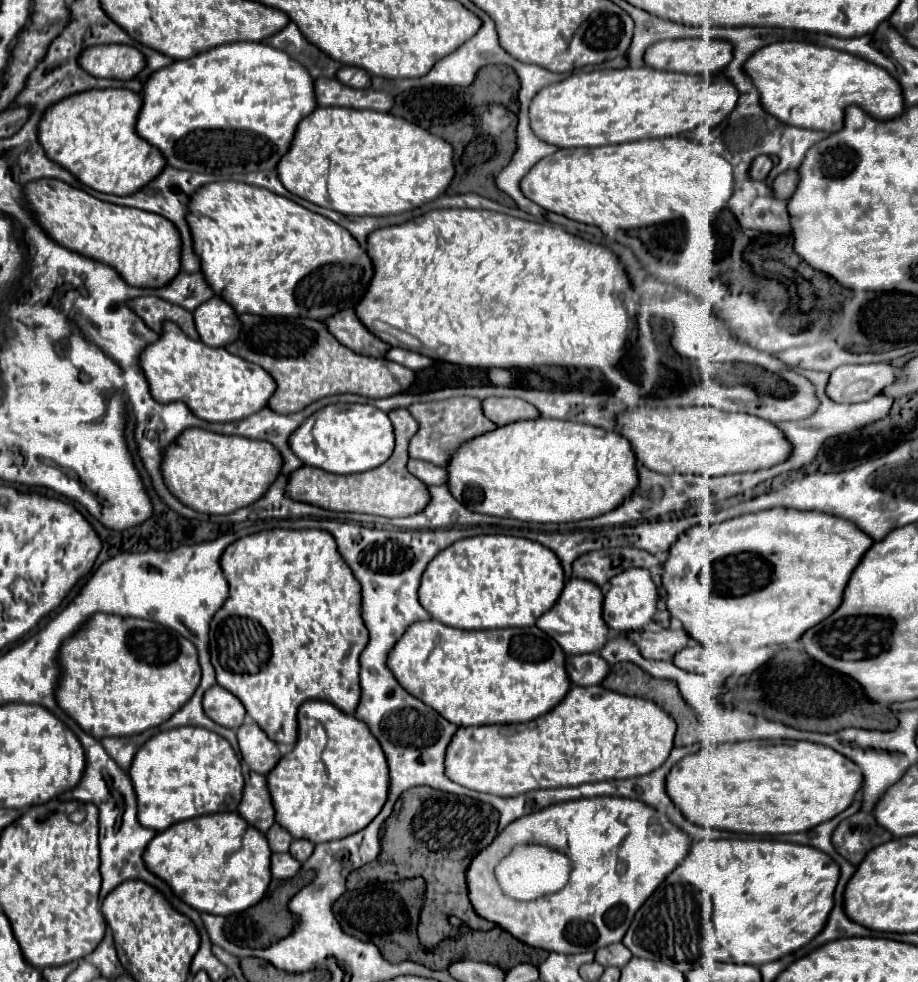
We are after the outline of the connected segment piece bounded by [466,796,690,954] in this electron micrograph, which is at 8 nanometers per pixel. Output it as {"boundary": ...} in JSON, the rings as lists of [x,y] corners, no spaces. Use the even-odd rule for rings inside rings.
{"boundary":[[[598,796],[598,798],[580,798],[572,802],[558,802],[510,822],[502,832],[498,832],[498,836],[484,850],[480,850],[472,858],[466,870],[468,898],[478,916],[494,922],[496,926],[504,928],[514,938],[532,948],[560,954],[578,954],[590,950],[596,952],[598,948],[620,942],[624,938],[636,910],[662,884],[664,876],[672,872],[672,868],[676,868],[680,860],[684,860],[684,856],[688,854],[688,844],[690,840],[684,836],[684,832],[680,832],[680,828],[676,828],[660,812],[648,808],[648,804],[640,800]],[[528,842],[548,844],[550,848],[560,848],[560,852],[568,852],[568,856],[572,856],[574,862],[572,880],[568,882],[568,888],[564,888],[564,892],[558,892],[556,896],[544,896],[544,900],[534,902],[508,900],[508,896],[500,892],[496,878],[492,878],[492,868],[496,866],[496,860],[500,860],[500,856],[506,856],[512,850],[512,846]]]}

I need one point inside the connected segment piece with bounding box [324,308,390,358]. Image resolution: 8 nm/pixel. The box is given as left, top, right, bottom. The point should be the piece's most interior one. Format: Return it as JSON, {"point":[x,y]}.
{"point":[344,325]}

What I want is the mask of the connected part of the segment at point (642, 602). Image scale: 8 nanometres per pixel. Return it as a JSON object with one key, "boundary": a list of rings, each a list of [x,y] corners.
{"boundary":[[[632,568],[626,572],[616,574],[610,582],[608,582],[608,590],[604,592],[604,622],[612,632],[628,632],[628,630],[642,630],[646,628],[650,622],[654,622],[654,614],[656,614],[656,600],[658,600],[658,588],[654,586],[648,570],[640,570],[640,568]]]}

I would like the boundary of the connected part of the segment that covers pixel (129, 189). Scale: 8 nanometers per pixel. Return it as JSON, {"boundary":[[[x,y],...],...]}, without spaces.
{"boundary":[[[126,88],[86,90],[68,96],[46,108],[48,112],[38,122],[38,142],[48,158],[74,174],[84,186],[104,194],[128,196],[166,166],[160,152],[136,134],[140,106],[142,96]]]}

